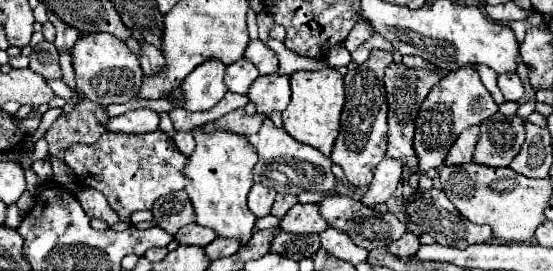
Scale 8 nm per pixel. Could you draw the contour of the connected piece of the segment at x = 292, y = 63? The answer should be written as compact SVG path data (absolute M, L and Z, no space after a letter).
M269 38L266 41L266 45L275 51L279 58L279 69L277 73L280 75L291 75L297 70L311 71L329 67L323 60L318 61L292 52L281 41Z

